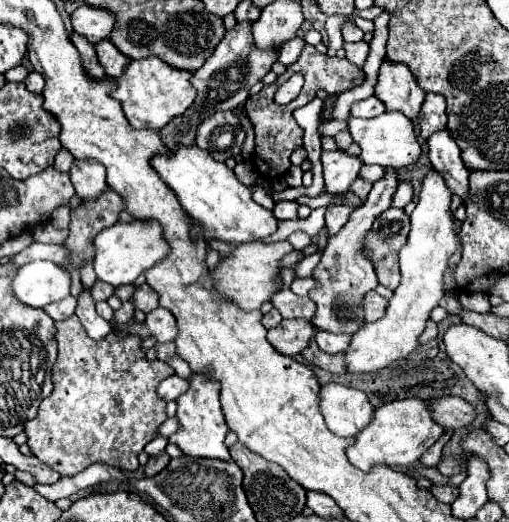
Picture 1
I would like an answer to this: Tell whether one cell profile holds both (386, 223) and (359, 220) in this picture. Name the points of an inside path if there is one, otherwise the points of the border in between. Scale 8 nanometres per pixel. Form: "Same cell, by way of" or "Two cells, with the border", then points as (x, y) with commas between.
Two cells, with the border (379, 283), (374, 266), (363, 250), (364, 237), (373, 227), (374, 221), (384, 211), (390, 209), (391, 206)

